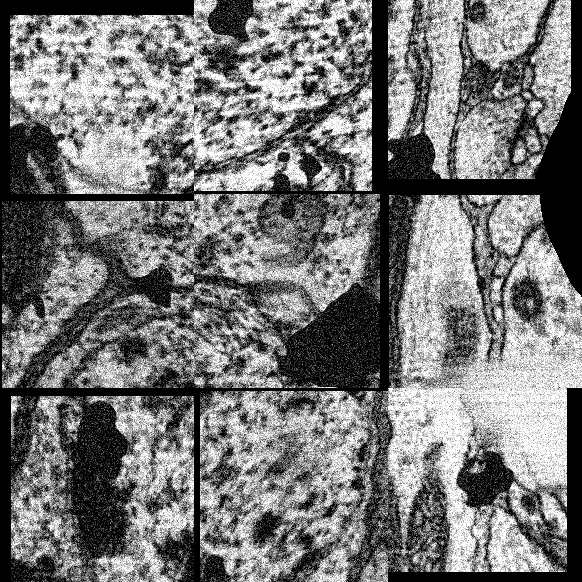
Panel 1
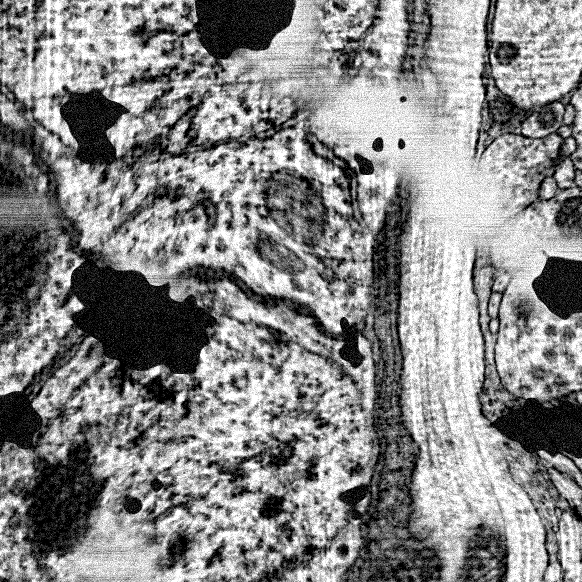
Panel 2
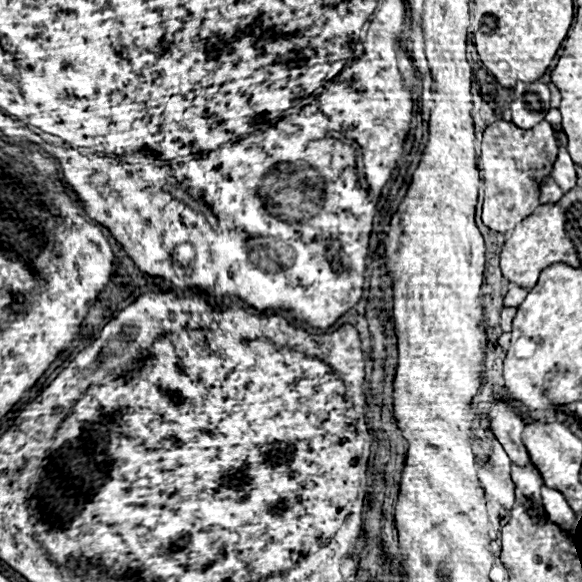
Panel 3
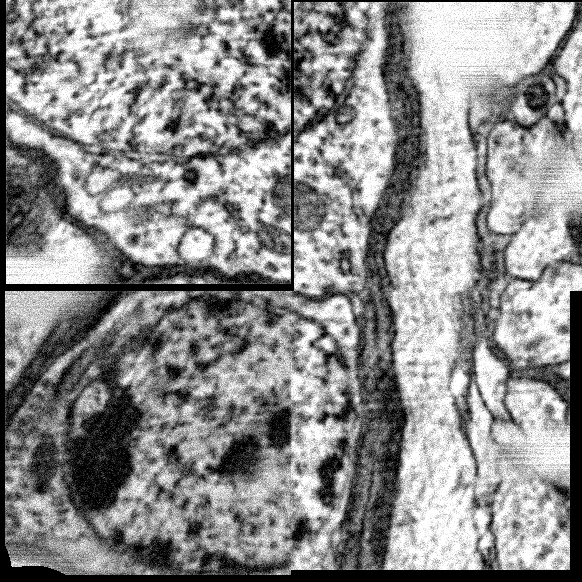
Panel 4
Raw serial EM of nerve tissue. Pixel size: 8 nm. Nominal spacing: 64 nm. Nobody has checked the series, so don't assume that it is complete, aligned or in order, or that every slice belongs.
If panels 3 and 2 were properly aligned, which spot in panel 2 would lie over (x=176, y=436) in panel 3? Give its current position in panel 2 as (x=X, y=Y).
(x=169, y=434)

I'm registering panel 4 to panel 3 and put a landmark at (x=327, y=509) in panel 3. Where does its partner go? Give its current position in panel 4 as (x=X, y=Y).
(x=314, y=504)

